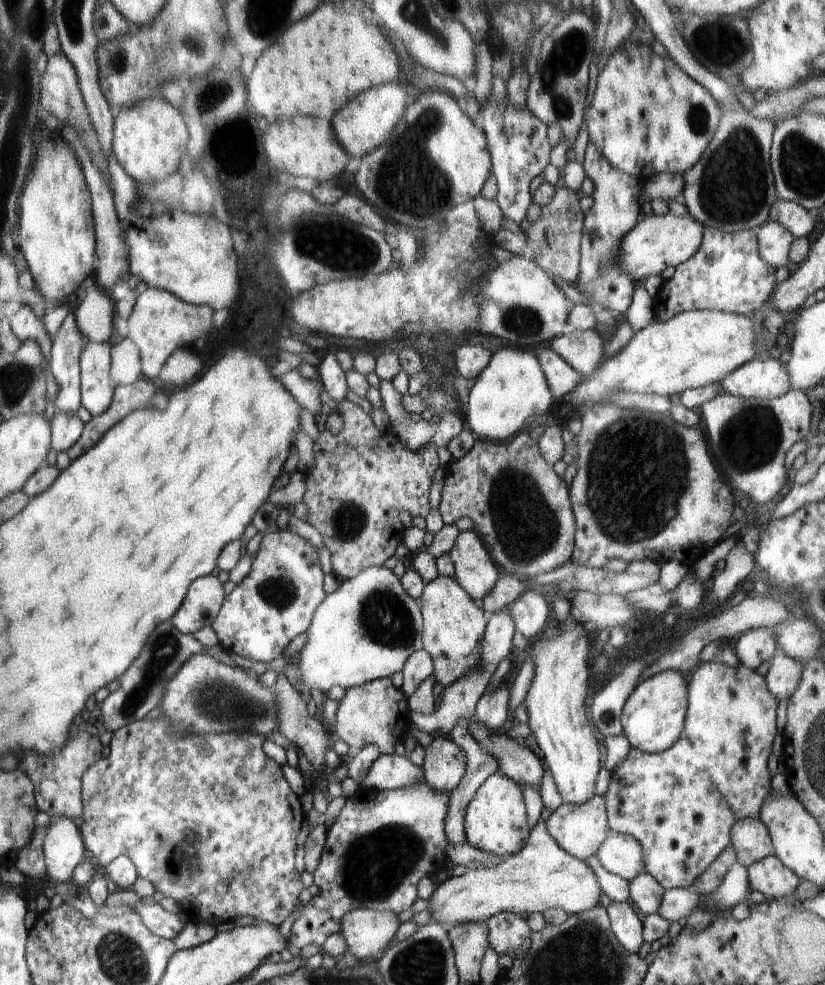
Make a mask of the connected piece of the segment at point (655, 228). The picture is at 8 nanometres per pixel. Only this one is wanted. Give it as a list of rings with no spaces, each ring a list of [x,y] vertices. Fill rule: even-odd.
[[[688,212],[683,216],[668,213],[666,216],[642,215],[636,226],[624,234],[620,242],[620,268],[628,272],[635,284],[642,283],[649,276],[661,275],[669,266],[678,266],[692,258],[700,248],[705,227]]]

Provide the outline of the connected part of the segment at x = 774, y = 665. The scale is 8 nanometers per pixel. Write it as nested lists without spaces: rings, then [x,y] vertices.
[[[779,650],[770,659],[770,668],[765,675],[768,690],[777,701],[788,700],[802,678],[804,663],[796,658],[790,658],[782,650]]]

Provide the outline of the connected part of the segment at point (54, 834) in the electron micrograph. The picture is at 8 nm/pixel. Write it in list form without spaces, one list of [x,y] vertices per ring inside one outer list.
[[[56,818],[47,826],[43,853],[46,876],[57,883],[66,882],[84,858],[83,832],[78,832],[70,818]]]

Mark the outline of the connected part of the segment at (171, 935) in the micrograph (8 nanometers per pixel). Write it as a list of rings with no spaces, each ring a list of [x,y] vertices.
[[[140,901],[134,910],[138,911],[143,922],[160,938],[174,940],[186,926],[176,914],[164,909],[160,903],[144,904]]]

